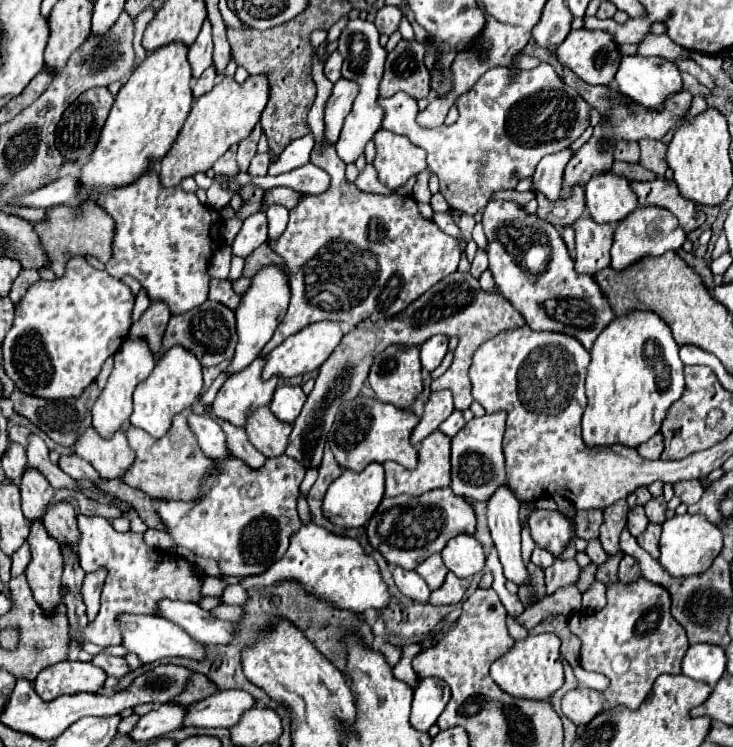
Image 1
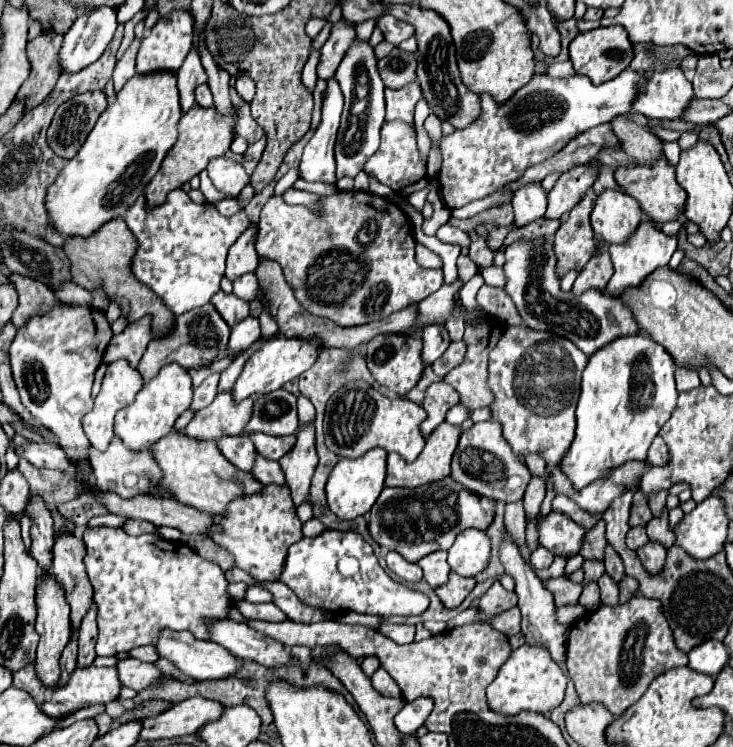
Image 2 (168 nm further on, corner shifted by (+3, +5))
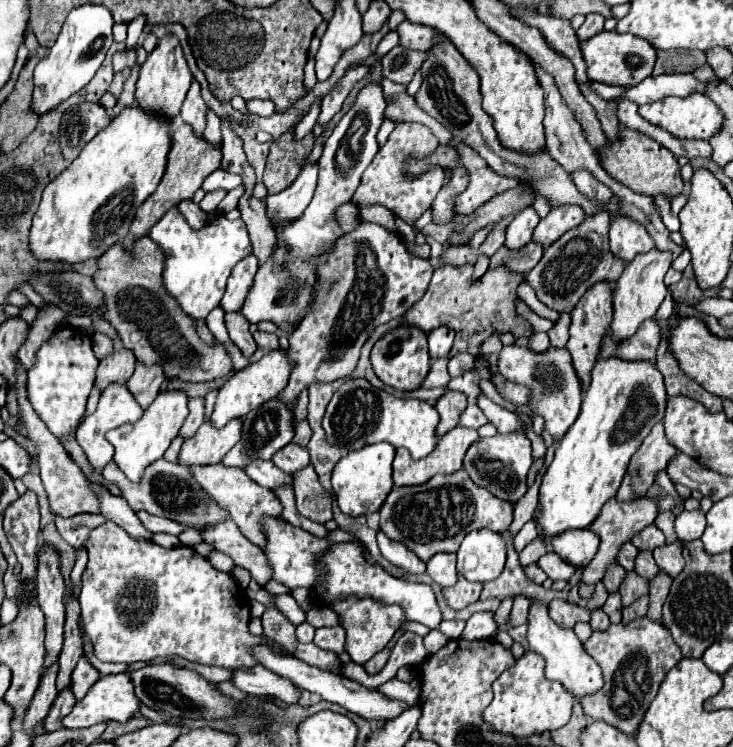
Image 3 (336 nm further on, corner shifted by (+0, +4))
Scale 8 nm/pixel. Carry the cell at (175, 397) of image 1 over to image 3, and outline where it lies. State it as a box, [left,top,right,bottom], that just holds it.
[105,391,189,483]

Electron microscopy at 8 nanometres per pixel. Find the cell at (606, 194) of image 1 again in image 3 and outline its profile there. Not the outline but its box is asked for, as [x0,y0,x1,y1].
[609,217,655,263]

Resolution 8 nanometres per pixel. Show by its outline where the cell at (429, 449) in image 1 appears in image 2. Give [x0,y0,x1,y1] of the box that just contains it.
[386,422,462,488]

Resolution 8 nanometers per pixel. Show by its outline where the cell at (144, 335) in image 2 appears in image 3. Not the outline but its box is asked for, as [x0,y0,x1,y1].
[95,349,135,391]

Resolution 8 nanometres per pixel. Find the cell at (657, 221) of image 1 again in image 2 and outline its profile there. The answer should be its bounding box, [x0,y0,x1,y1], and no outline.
[606,218,678,296]

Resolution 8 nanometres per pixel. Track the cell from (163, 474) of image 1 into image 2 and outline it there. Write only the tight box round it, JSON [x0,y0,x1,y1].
[150,428,262,516]

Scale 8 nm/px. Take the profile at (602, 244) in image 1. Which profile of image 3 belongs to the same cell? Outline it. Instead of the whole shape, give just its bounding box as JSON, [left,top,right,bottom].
[567,281,613,391]

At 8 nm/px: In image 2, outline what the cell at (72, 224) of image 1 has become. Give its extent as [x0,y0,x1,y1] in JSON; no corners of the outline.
[64,218,174,336]

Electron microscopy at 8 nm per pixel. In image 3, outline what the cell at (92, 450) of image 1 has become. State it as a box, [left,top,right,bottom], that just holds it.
[103,459,229,531]

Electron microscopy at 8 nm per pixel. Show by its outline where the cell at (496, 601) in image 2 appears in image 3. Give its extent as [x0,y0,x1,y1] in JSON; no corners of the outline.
[461,613,497,641]

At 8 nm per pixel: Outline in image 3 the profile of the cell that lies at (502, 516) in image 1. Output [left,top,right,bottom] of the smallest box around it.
[527,603,603,701]

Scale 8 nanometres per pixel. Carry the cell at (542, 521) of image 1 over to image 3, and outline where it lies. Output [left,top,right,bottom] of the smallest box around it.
[553,529,599,567]

